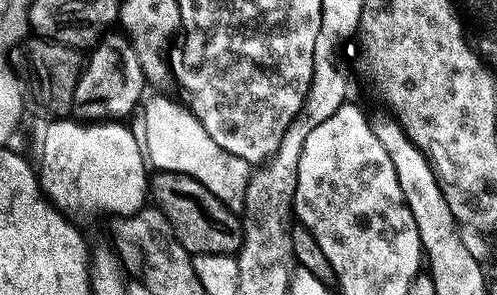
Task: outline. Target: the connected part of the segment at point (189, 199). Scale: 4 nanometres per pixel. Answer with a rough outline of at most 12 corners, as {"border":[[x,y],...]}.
{"border":[[153,172],[150,197],[193,255],[236,255],[241,218],[190,175]]}

